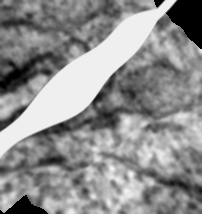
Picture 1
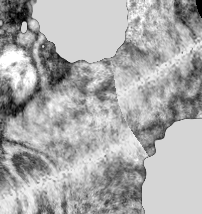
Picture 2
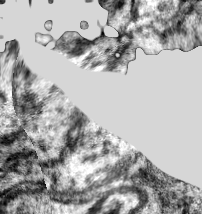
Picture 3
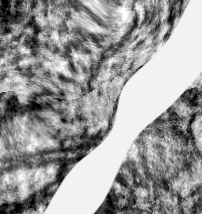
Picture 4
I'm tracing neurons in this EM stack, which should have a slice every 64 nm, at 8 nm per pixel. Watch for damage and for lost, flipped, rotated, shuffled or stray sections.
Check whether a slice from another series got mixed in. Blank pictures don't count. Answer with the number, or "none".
2

